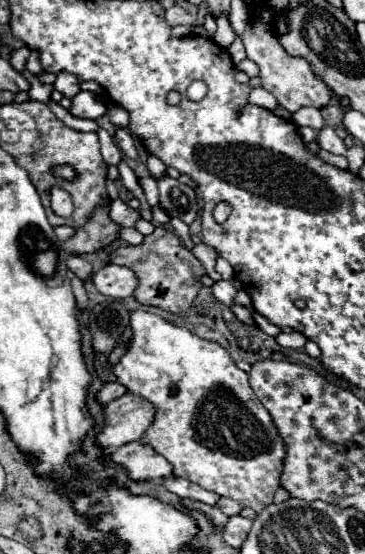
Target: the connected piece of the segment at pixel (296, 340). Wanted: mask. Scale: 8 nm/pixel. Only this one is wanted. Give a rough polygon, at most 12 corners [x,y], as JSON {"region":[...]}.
{"region":[[298,331],[280,333],[276,343],[284,349],[300,349],[306,337]]}

